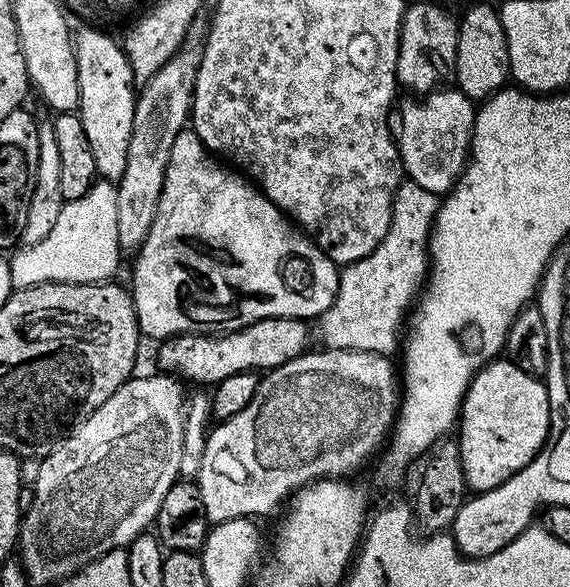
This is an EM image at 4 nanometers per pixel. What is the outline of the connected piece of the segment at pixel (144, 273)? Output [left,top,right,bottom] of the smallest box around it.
[130,127,339,339]

